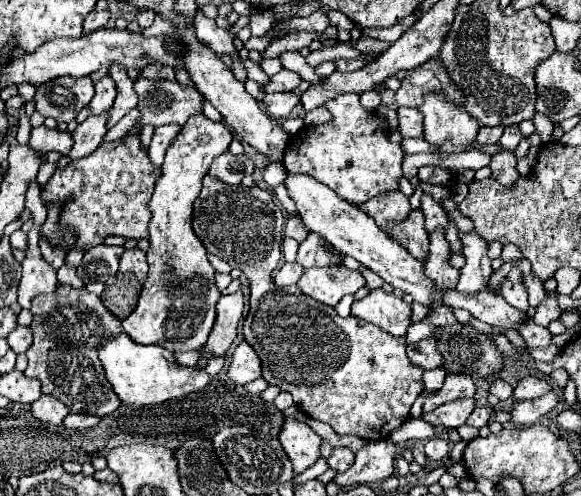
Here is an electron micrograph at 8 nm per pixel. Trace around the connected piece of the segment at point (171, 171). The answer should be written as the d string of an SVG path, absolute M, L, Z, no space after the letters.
M191 116L183 132L169 146L163 176L155 184L151 208L151 246L147 250L149 274L137 308L123 320L123 330L139 344L159 344L171 352L199 350L213 328L215 304L221 298L215 286L215 270L207 260L207 250L191 228L193 200L201 192L201 178L209 172L213 158L223 154L233 136L225 124L211 122L207 116Z

